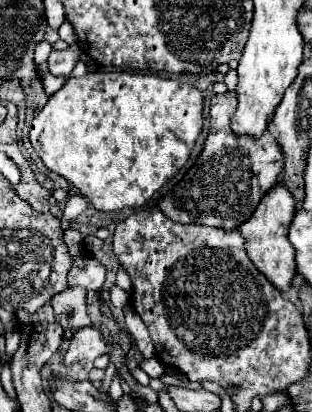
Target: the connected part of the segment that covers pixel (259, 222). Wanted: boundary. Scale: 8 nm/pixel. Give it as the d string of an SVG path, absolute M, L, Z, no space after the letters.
M279 183L265 195L265 199L261 199L261 203L255 209L255 213L251 215L251 219L247 219L239 227L241 235L245 237L245 251L247 251L249 259L261 273L265 273L265 277L281 293L289 291L293 275L295 275L295 249L287 239L287 231L289 231L293 213L295 213L295 199L289 193L289 189L283 183Z

